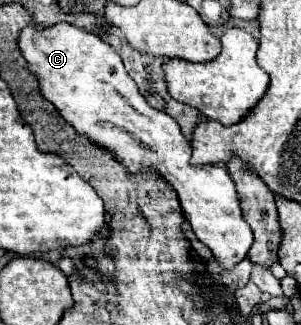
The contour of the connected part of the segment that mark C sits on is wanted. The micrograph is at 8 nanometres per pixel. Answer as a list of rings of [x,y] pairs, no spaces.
[[[57,23],[47,29],[35,29],[33,25],[23,29],[19,35],[19,49],[29,63],[29,71],[39,79],[39,89],[43,97],[57,107],[59,115],[79,135],[85,135],[93,145],[101,145],[101,149],[111,151],[129,173],[147,173],[151,169],[173,187],[173,191],[179,195],[181,211],[185,219],[191,223],[193,233],[201,243],[205,243],[213,251],[213,257],[219,261],[223,269],[233,269],[247,257],[247,251],[253,245],[253,233],[249,225],[243,221],[235,183],[231,181],[227,169],[223,169],[221,165],[195,167],[189,163],[191,145],[179,131],[179,125],[167,113],[153,109],[139,95],[137,85],[125,71],[119,53],[109,43],[105,43],[95,33],[77,29],[69,23]]]

